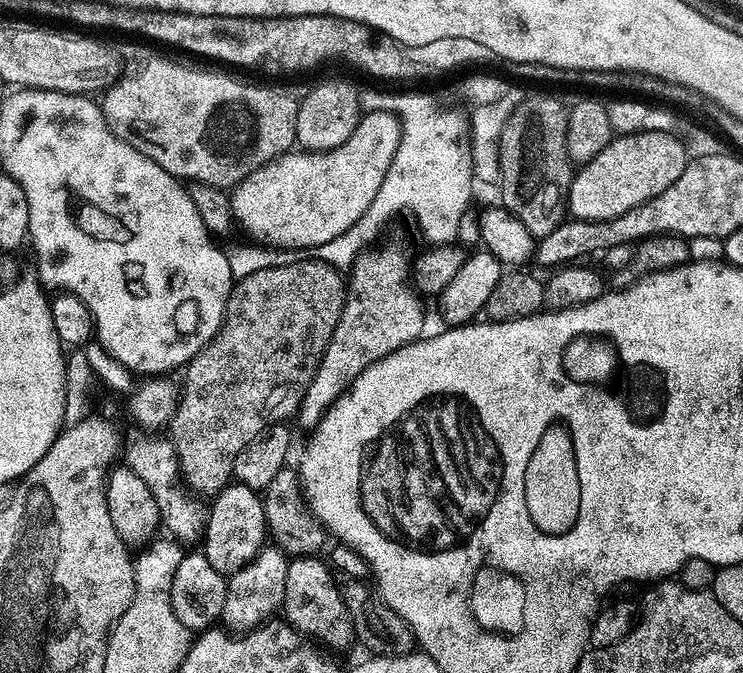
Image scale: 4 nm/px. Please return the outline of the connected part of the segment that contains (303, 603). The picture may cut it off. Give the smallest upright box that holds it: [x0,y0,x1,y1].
[282,556,354,649]

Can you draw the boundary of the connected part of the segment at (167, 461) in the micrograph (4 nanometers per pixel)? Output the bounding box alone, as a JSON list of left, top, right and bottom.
[126,439,208,541]

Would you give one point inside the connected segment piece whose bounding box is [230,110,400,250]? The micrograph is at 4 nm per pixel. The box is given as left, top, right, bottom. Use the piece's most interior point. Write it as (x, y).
(303, 199)

